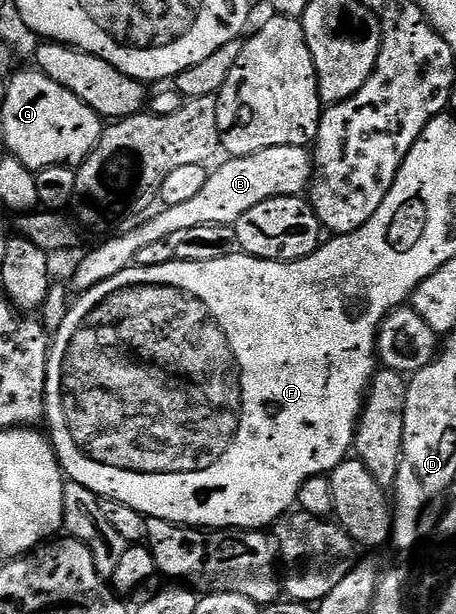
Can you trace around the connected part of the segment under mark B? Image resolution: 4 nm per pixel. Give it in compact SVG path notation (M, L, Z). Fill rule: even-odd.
M273 146L269 150L261 150L252 156L236 156L234 158L224 159L224 164L216 172L212 171L208 175L205 186L194 198L188 198L186 202L180 202L178 206L166 206L156 216L148 215L144 224L139 224L136 228L128 230L124 236L115 236L112 240L107 240L104 244L99 244L79 265L75 268L75 277L69 281L70 287L76 288L76 293L87 292L93 286L113 278L113 274L121 274L126 268L135 264L137 254L145 246L153 242L167 241L173 234L178 234L181 230L190 230L193 226L213 226L214 224L235 225L237 218L245 214L245 210L253 210L257 202L265 202L269 198L278 196L298 196L308 191L311 174L313 171L313 156L306 147L297 146Z

